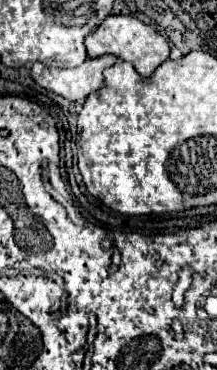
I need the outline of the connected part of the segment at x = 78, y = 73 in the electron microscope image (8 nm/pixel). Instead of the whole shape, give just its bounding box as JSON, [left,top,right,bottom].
[30,54,118,102]

